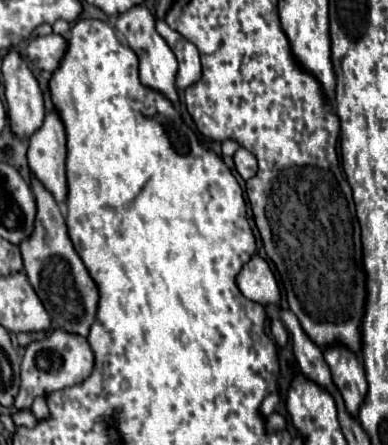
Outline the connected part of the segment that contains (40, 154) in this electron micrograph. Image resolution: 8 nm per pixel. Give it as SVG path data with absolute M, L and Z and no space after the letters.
M57 109L49 111L43 119L43 125L29 137L29 169L37 179L53 193L53 197L63 203L67 197L67 179L65 179L65 127Z

